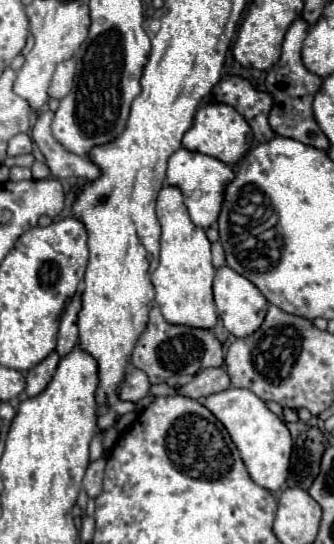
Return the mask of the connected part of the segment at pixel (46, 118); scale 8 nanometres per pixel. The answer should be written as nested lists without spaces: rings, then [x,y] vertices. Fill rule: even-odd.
[[[43,112],[43,114],[37,116],[37,122],[33,126],[33,140],[39,146],[41,154],[45,156],[45,164],[49,166],[51,174],[55,178],[77,176],[77,178],[95,180],[99,176],[99,168],[93,162],[89,162],[87,158],[65,150],[53,138],[53,134],[51,134],[51,118],[53,118],[53,112]]]

